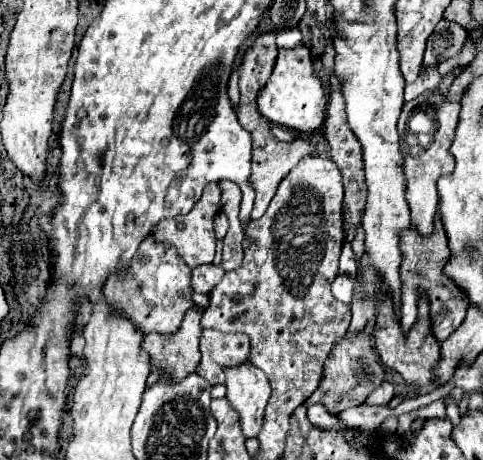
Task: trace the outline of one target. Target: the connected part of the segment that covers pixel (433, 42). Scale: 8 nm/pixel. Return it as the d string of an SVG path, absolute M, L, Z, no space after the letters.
M441 20L435 26L435 32L427 40L425 64L437 64L455 56L467 40L467 30L461 30L457 24Z

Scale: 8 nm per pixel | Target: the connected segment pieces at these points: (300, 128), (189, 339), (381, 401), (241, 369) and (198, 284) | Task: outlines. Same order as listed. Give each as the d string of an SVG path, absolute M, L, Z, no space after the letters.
M299 30L279 34L277 48L279 48L279 56L277 56L277 64L273 68L271 80L267 82L263 92L259 92L259 112L275 124L295 128L297 132L303 132L303 134L315 134L325 126L327 98L321 86L321 80L315 76L311 52L307 44L301 40Z
M195 306L191 310L187 310L185 318L183 318L183 324L181 328L175 332L175 334L169 334L169 336L163 336L163 334L149 334L145 336L145 350L149 352L151 356L151 374L149 374L149 380L147 380L147 386L163 380L163 378L171 378L175 382L183 380L185 376L189 376L191 372L195 372L195 368L199 366L199 360L201 360L201 352L199 352L199 340L201 340L201 320L203 316L203 308L201 306Z
M385 382L381 388L377 388L369 398L367 398L367 402L365 405L388 405L393 397L395 396L395 390L393 384L389 384L389 382Z
M249 360L225 370L227 400L239 412L243 432L247 438L257 436L263 424L263 412L269 400L269 378L263 370L255 368Z
M199 266L195 270L191 270L191 288L193 292L201 292L201 294L209 294L211 288L221 280L223 276L223 268L221 266Z

